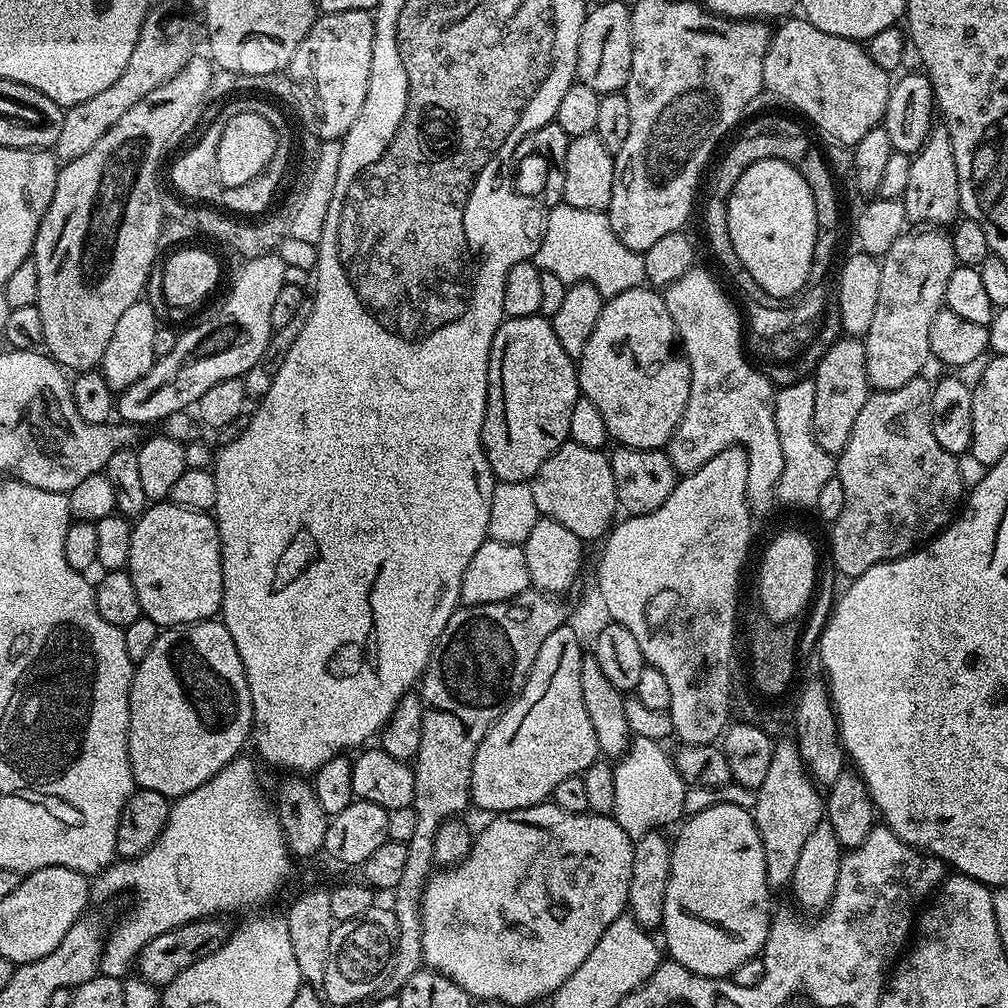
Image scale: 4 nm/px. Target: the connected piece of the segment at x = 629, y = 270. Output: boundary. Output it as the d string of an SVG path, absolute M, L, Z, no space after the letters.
M563 202L553 203L547 209L544 233L534 263L541 272L555 274L566 285L583 280L590 282L605 298L622 294L622 290L639 288L645 283L643 255L630 250L630 246L623 244L618 234L614 234L607 211L578 210L578 206Z

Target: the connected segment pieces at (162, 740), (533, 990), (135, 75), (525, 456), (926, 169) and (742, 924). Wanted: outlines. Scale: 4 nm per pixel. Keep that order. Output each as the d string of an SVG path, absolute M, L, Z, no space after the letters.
M219 619L200 620L196 624L177 624L163 629L154 642L154 647L142 662L135 665L132 673L132 685L128 691L128 757L132 767L132 778L136 788L158 790L158 794L175 798L190 794L190 790L198 790L202 782L210 782L218 770L225 768L229 762L245 751L244 743L249 743L252 731L252 699L250 686L246 678L246 670L242 666L242 658L238 658L238 646L234 646L234 638L230 638L230 630Z
M545 802L535 804L522 810L514 810L510 814L512 820L512 840L480 840L473 839L470 854L455 868L433 871L428 877L424 893L420 899L420 917L422 918L422 954L424 964L431 971L441 972L449 976L462 990L466 990L473 1001L497 1000L506 1006L512 1004L532 1004L543 996L551 997L586 962L590 950L598 946L598 938L606 934L610 922L625 915L630 890L630 870L632 869L633 837L618 826L611 815L598 816L589 811L582 814L570 814L557 804Z
M156 4L149 7L146 18L140 27L138 42L134 42L134 51L126 62L126 70L106 86L94 98L86 98L86 102L71 105L62 118L62 126L58 130L58 142L54 145L54 155L57 161L67 162L74 158L82 158L90 150L94 150L94 142L134 106L134 102L142 102L150 90L154 90L162 82L174 78L178 70L194 55L192 49L192 24L188 21L189 13L185 5Z
M539 314L514 318L509 316L498 326L494 342L490 346L488 367L488 401L482 426L484 453L492 467L492 474L500 482L531 482L534 474L558 450L570 440L570 413L574 402L582 399L577 361L562 350L554 335L551 319Z
M933 127L926 142L912 156L910 182L902 199L909 221L916 226L948 226L961 215L958 166L954 162L954 146L947 128Z
M715 804L710 806L710 810L702 810L702 814L687 817L680 826L680 833L676 840L674 836L672 844L662 944L667 955L686 966L686 970L699 976L728 978L734 970L738 970L738 966L742 966L742 962L750 962L750 958L763 953L768 930L772 926L774 908L768 905L770 889L762 838L752 820L751 811L738 804Z

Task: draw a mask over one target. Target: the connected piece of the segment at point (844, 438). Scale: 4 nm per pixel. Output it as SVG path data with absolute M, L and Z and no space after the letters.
M837 338L825 350L810 379L814 384L814 438L819 446L822 446L822 450L832 457L839 457L846 442L850 442L850 430L854 427L854 418L858 418L862 406L866 406L870 395L863 339Z

